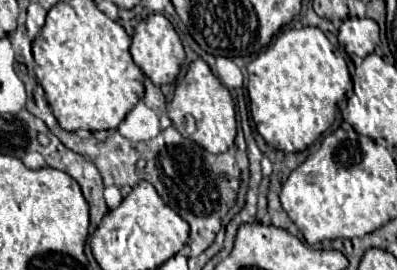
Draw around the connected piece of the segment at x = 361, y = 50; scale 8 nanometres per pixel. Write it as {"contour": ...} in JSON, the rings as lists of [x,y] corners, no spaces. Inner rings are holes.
{"contour":[[[349,16],[339,28],[339,44],[349,56],[365,58],[380,42],[379,26],[371,18]]]}

